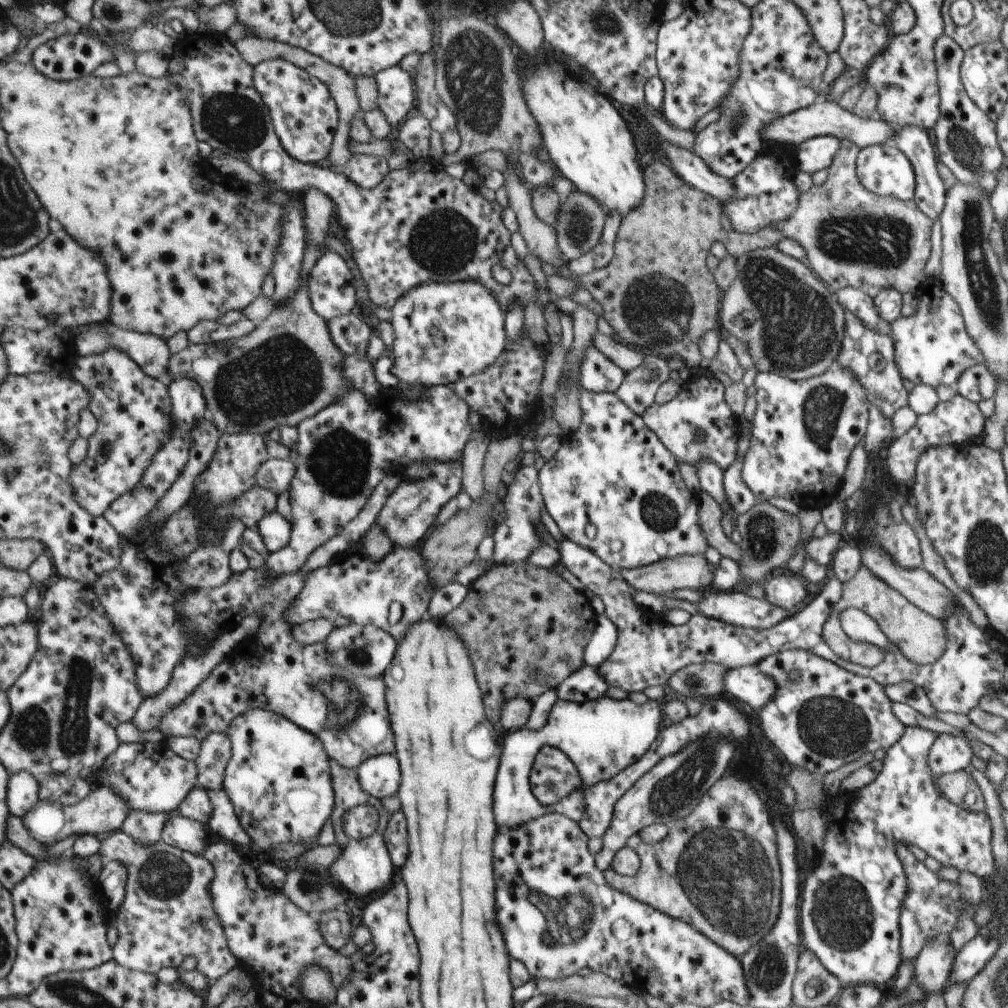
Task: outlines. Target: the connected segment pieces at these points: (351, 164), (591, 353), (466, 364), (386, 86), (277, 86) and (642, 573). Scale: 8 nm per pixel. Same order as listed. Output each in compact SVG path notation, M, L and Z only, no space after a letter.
M353 153L343 173L359 188L373 189L388 176L389 170L393 170L393 166L382 156Z
M592 344L584 348L578 368L579 388L594 393L615 393L625 376L626 373Z
M469 279L457 282L426 282L397 298L389 309L388 322L392 326L391 372L399 381L428 388L448 385L465 377L481 373L499 356L503 350L503 307L499 308L496 296L479 281Z
M397 65L383 69L375 76L378 86L376 108L393 126L401 126L413 114L412 76Z
M285 58L263 61L254 67L254 81L269 107L285 150L302 163L317 164L327 159L340 128L340 109L329 87Z
M681 555L637 568L619 569L619 574L637 591L654 595L685 588L701 592L711 582L711 568L701 556Z

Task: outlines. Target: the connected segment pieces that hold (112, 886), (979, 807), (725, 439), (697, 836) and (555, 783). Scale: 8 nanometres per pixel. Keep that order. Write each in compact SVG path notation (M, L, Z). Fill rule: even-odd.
M119 861L106 862L99 878L99 888L107 898L107 908L116 912L121 908L126 897L129 872Z
M968 770L939 775L937 777L937 786L940 788L940 793L955 806L976 813L984 810L984 800L980 787L969 775ZM967 794L975 796L975 802L972 806L965 804Z
M715 375L697 376L691 382L684 383L675 398L665 404L653 403L641 416L663 443L663 446L676 458L677 462L686 462L696 466L701 459L711 459L721 470L740 460L736 456L738 445L739 420L725 404L723 382ZM698 433L705 433L698 437Z
M725 775L704 794L691 813L668 825L668 834L663 841L655 844L645 843L637 834L628 838L627 845L637 853L640 860L639 868L632 877L619 874L611 867L605 869L602 874L609 884L663 914L689 923L738 960L750 946L752 948L756 945L764 934L775 926L776 918L779 916L779 888L782 885L775 850L775 831L767 824L767 816L761 812L761 803L755 790L749 786L749 782L738 781L732 776Z
M544 746L536 754L535 763L532 765L530 785L532 794L541 804L552 805L579 789L582 786L582 780L573 763L563 752L553 747Z

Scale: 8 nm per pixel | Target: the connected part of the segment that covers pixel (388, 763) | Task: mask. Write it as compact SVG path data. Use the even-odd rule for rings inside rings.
M393 753L368 758L356 767L361 790L375 798L395 796L400 786L400 766Z

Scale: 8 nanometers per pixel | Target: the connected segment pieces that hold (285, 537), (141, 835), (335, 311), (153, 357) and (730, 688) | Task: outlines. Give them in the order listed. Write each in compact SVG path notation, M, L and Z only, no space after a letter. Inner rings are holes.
M280 513L265 515L257 530L262 534L266 550L270 554L282 551L292 540L292 523Z
M133 811L124 822L122 830L138 843L154 843L162 839L163 829L169 818L171 817L164 812Z
M333 250L324 252L308 276L313 308L327 321L356 311L354 279L347 260Z
M108 324L107 327L99 326L97 329L89 329L76 337L78 351L81 357L86 357L95 353L105 352L109 347L118 348L119 350L129 353L139 363L139 366L150 376L158 381L164 382L169 386L173 380L170 375L169 363L172 359L172 352L168 341L164 338L157 337L154 334L145 334L135 331L128 331Z
M745 665L736 669L729 669L723 679L723 692L737 698L739 702L747 704L753 710L761 710L764 705L771 702L776 691L776 682L764 675L755 665Z

